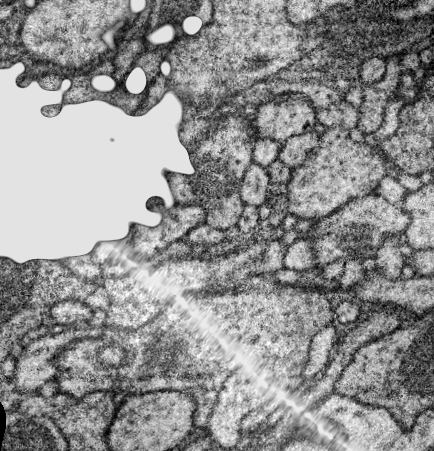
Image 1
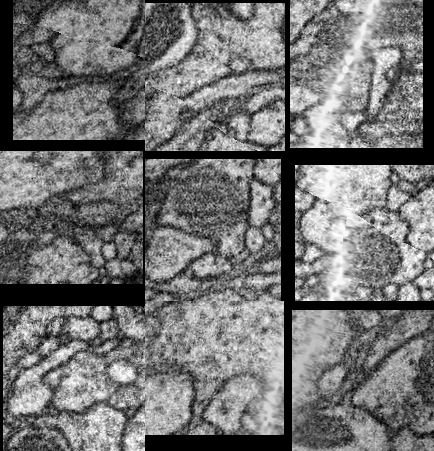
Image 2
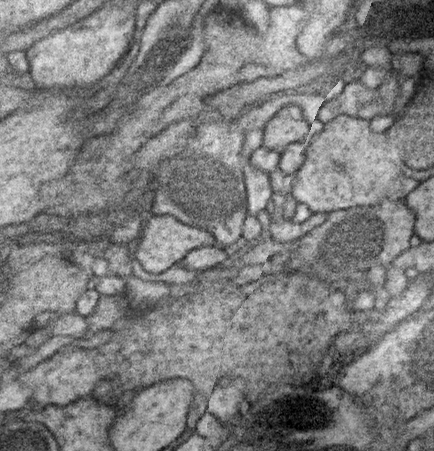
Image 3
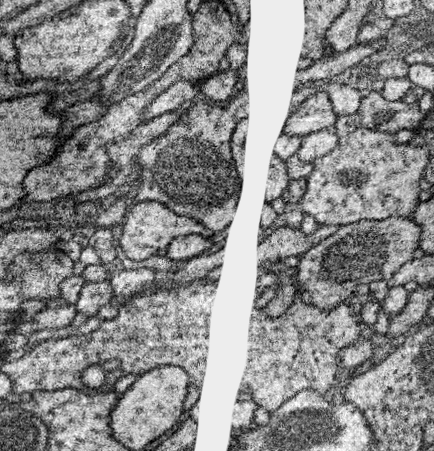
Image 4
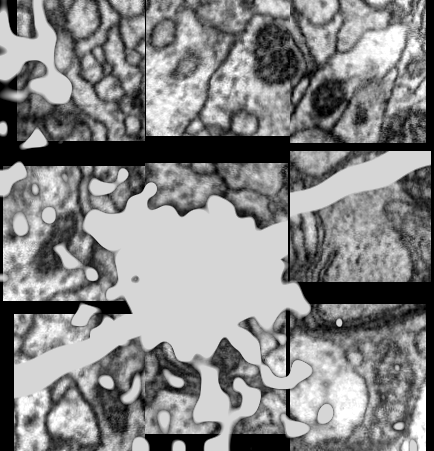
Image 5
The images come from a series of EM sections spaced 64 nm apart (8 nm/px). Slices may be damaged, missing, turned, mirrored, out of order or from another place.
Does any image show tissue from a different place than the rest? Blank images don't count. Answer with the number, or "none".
5

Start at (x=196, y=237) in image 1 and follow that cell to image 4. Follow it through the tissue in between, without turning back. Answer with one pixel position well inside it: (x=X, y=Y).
(x=180, y=250)

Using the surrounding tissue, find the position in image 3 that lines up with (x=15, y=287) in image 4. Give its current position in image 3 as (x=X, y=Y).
(x=31, y=300)

